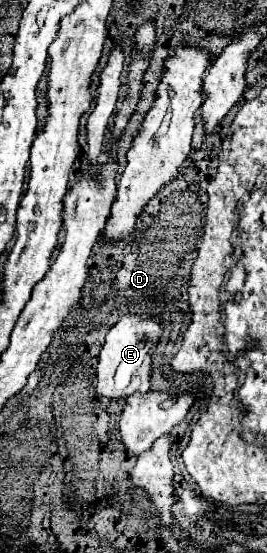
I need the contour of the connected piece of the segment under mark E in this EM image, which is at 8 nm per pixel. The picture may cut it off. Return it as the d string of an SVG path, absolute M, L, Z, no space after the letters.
M125 313L119 321L109 329L107 341L99 353L97 363L97 393L111 399L129 397L135 391L147 391L151 387L151 355L153 347L159 343L163 335L161 319L149 315L135 315Z

